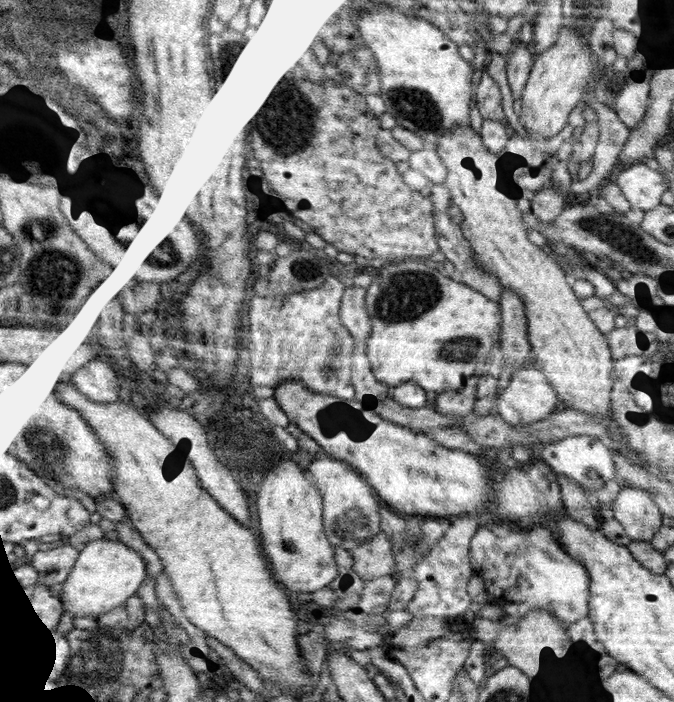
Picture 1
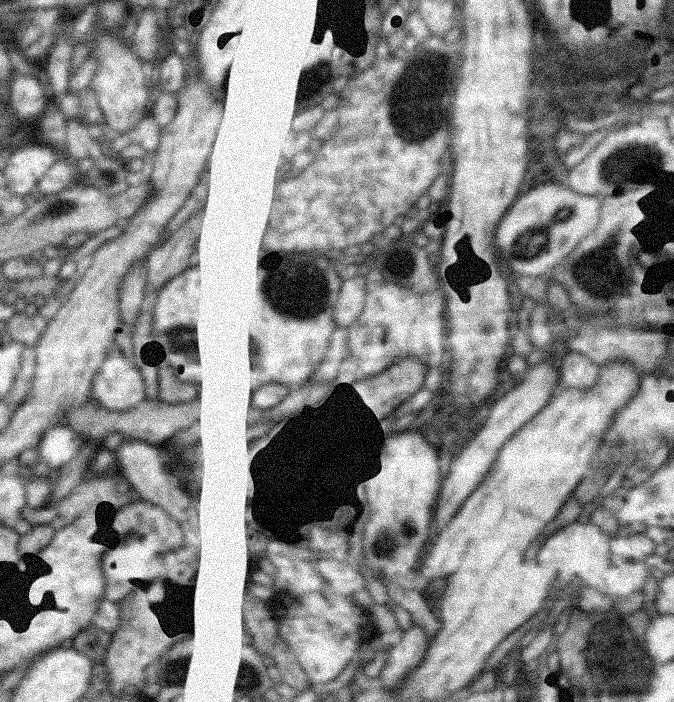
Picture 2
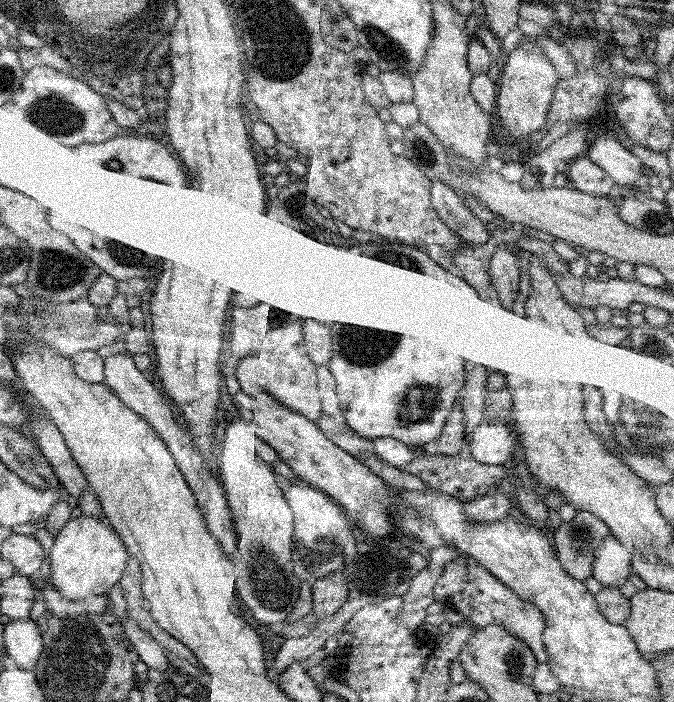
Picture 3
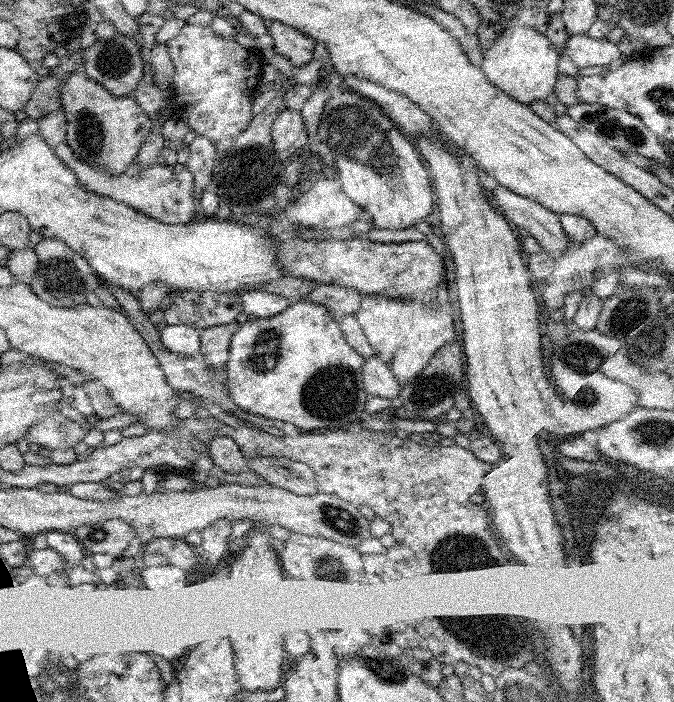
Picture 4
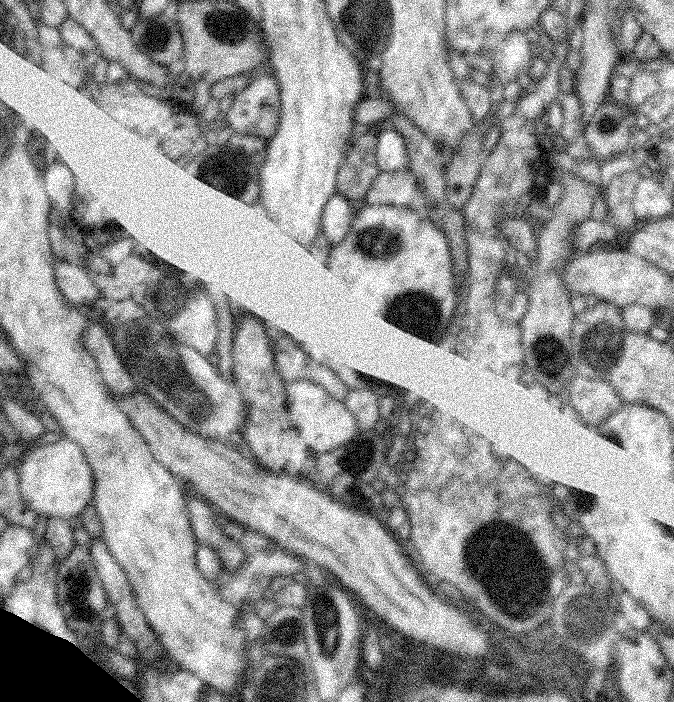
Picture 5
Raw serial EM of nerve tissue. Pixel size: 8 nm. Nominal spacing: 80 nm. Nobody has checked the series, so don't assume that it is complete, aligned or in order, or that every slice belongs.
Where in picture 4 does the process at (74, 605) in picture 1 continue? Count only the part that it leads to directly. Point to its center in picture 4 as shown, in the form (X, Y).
(523, 63)

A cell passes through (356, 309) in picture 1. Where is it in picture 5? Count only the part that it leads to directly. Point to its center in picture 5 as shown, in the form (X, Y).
(363, 407)

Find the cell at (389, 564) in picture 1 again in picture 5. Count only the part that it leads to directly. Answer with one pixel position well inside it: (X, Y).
(132, 275)

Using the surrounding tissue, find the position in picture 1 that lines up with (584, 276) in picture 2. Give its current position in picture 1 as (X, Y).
(71, 273)

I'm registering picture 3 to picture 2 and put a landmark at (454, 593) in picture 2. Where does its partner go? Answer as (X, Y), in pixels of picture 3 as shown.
(247, 645)

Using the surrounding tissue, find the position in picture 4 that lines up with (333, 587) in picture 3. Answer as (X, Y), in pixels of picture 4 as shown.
(287, 144)

